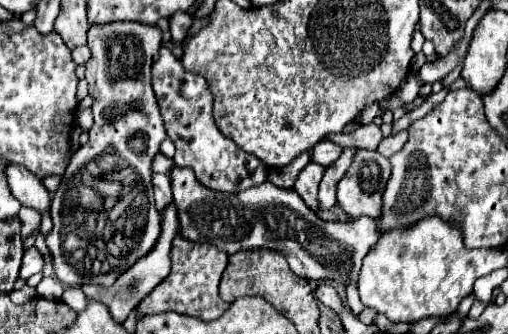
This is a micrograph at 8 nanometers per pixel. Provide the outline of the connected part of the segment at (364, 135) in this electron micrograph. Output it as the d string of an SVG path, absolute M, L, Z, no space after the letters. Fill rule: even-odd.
M368 123L368 125L358 125L348 135L336 133L336 135L328 135L326 139L336 141L340 145L350 145L350 147L360 147L360 149L376 149L378 143L382 141L382 131L378 125ZM344 137L346 137L346 141L344 141Z

